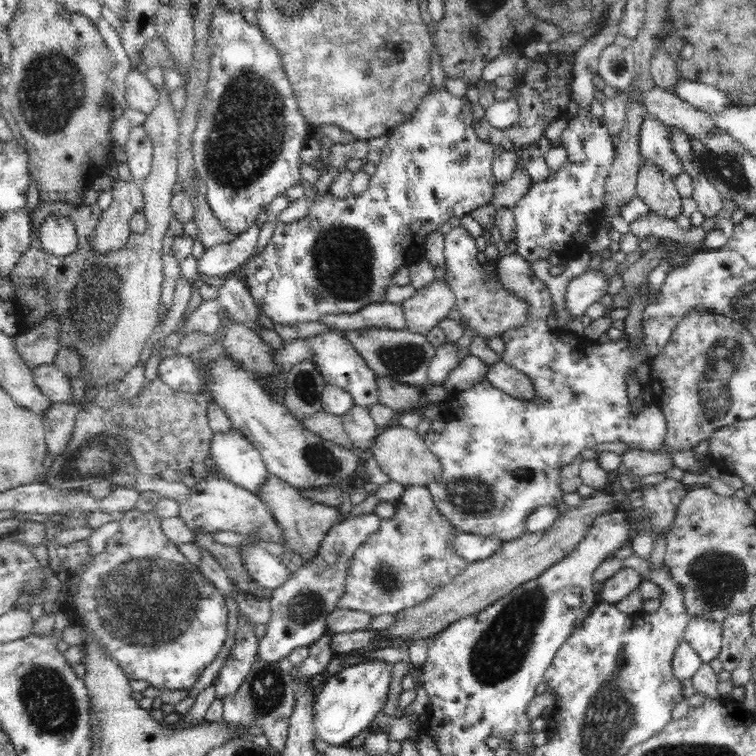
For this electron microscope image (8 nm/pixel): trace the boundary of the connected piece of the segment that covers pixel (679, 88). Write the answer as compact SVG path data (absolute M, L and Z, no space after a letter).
M682 79L670 90L672 94L704 112L722 112L733 106L732 99L716 87L704 84L701 80Z

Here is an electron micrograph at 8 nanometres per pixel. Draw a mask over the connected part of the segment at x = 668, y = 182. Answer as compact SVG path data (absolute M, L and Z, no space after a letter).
M644 163L640 167L635 191L636 195L649 206L649 210L660 217L675 221L676 216L683 212L683 196L676 190L675 182L672 179L668 179L668 175L664 175L664 171L660 171L660 168L652 166L652 163Z

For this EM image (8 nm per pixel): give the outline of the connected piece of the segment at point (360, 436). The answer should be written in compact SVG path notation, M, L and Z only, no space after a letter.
M355 405L350 411L342 416L342 422L348 435L353 442L353 447L366 450L369 448L380 429L376 426L368 408Z

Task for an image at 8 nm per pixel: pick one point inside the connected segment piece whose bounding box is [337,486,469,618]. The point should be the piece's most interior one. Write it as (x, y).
(409, 557)

